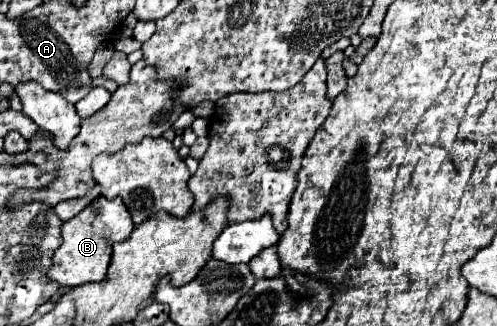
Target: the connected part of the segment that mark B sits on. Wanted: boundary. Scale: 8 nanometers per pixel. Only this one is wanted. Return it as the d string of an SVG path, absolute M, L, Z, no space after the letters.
M94 199L90 207L80 211L76 217L66 221L62 225L62 245L56 249L52 257L52 267L48 271L50 279L58 281L66 287L78 287L90 281L102 281L106 279L106 271L110 265L112 245L116 241L126 241L134 229L134 221L130 219L130 213L122 199Z

